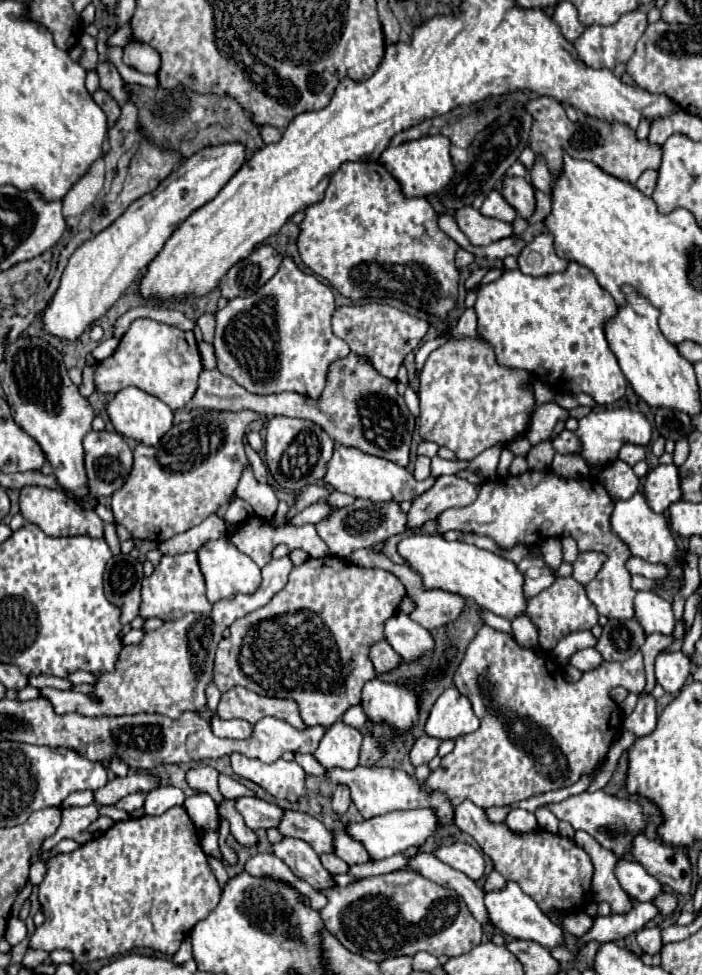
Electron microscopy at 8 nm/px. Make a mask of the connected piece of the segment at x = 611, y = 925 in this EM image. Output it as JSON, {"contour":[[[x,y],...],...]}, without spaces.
{"contour":[[[644,902],[644,904],[634,904],[632,912],[628,914],[612,914],[612,916],[600,916],[594,920],[592,930],[580,938],[578,946],[598,940],[598,942],[612,942],[618,938],[626,938],[632,932],[638,932],[646,922],[650,922],[658,914],[656,904]]]}

